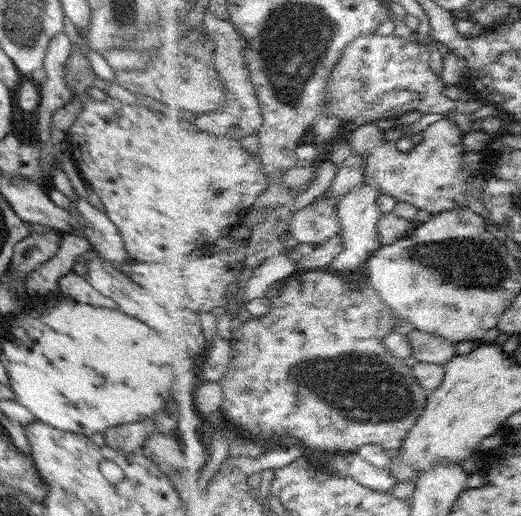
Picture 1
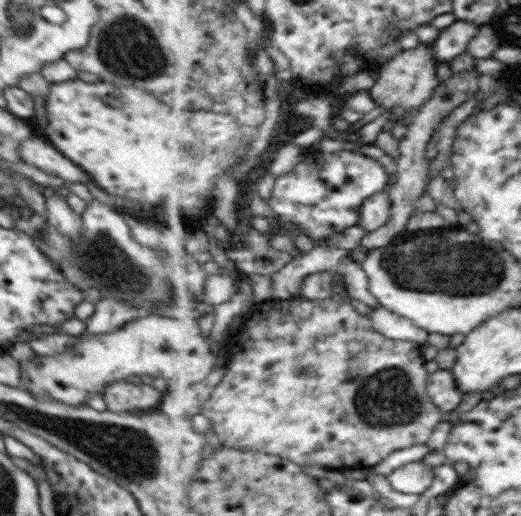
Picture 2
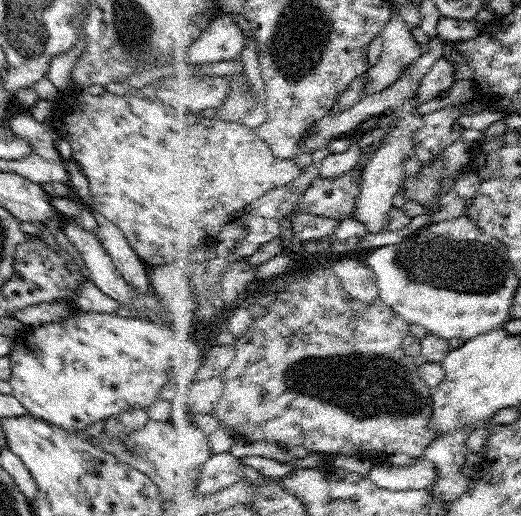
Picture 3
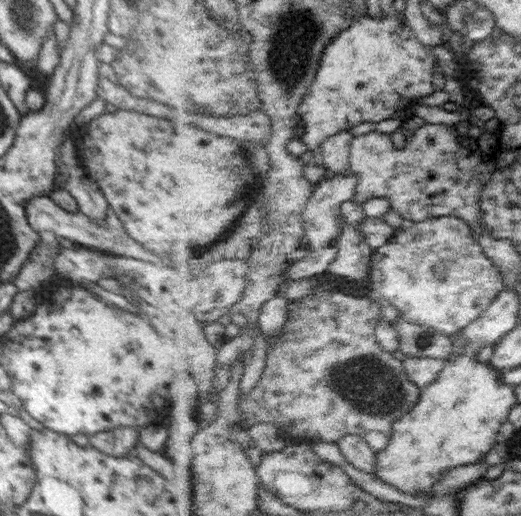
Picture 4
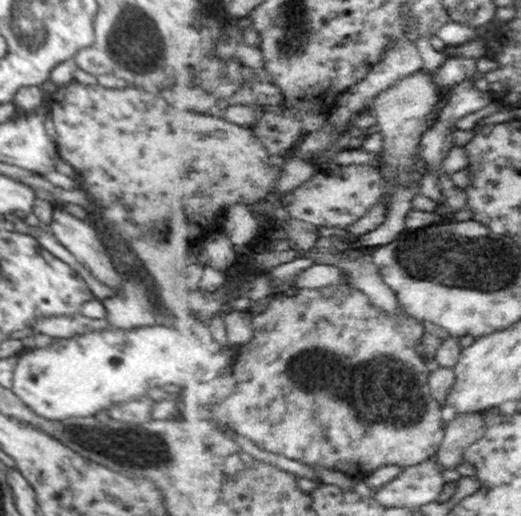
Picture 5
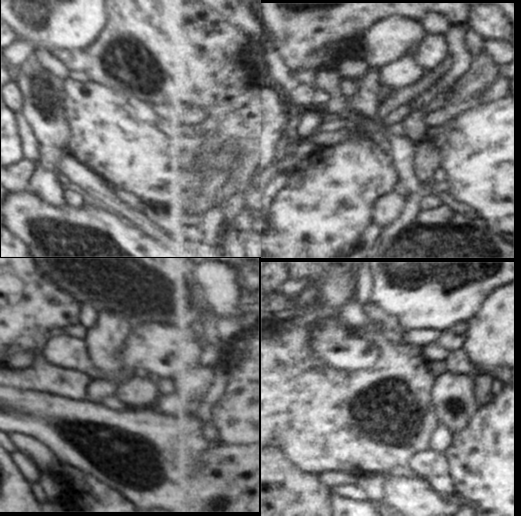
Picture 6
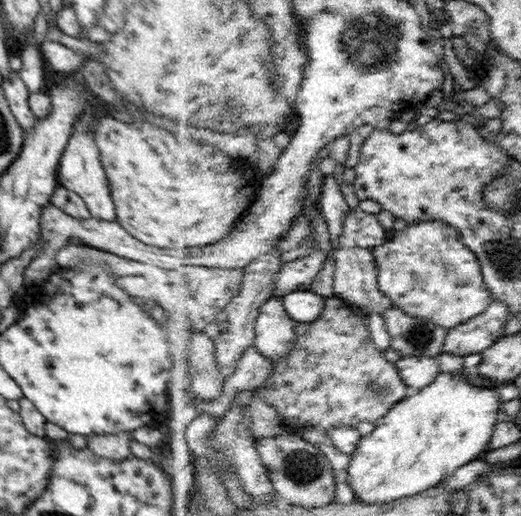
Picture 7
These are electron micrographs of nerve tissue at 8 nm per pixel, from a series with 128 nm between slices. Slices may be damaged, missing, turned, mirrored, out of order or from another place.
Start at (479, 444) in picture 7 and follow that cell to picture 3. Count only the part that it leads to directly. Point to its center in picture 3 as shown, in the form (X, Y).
(497, 371)

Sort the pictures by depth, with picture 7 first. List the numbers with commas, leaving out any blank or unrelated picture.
7, 4, 1, 3, 5, 2, 6

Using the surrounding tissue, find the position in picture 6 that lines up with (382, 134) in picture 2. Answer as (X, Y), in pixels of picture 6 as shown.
(385, 136)

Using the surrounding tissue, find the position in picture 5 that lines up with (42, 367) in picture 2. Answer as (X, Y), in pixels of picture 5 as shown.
(45, 370)

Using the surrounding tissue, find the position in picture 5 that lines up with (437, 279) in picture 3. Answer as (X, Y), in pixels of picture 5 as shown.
(445, 276)

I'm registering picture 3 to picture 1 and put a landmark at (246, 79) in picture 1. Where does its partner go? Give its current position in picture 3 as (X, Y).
(254, 79)

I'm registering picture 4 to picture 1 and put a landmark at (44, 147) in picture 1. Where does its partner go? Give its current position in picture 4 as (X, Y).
(47, 152)

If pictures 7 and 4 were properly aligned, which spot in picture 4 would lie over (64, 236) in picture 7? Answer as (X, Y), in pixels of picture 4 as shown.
(61, 235)

